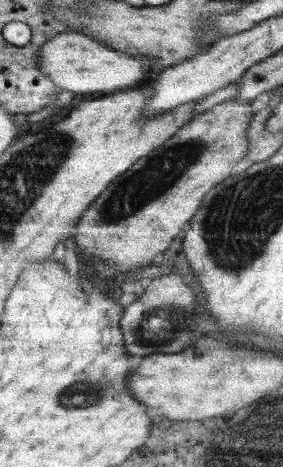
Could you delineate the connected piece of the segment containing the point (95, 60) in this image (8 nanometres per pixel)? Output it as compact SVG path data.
M77 31L65 32L40 50L38 58L40 71L57 83L65 91L77 95L85 93L114 93L136 87L141 80L148 78L149 73L129 54L107 48L92 36Z

